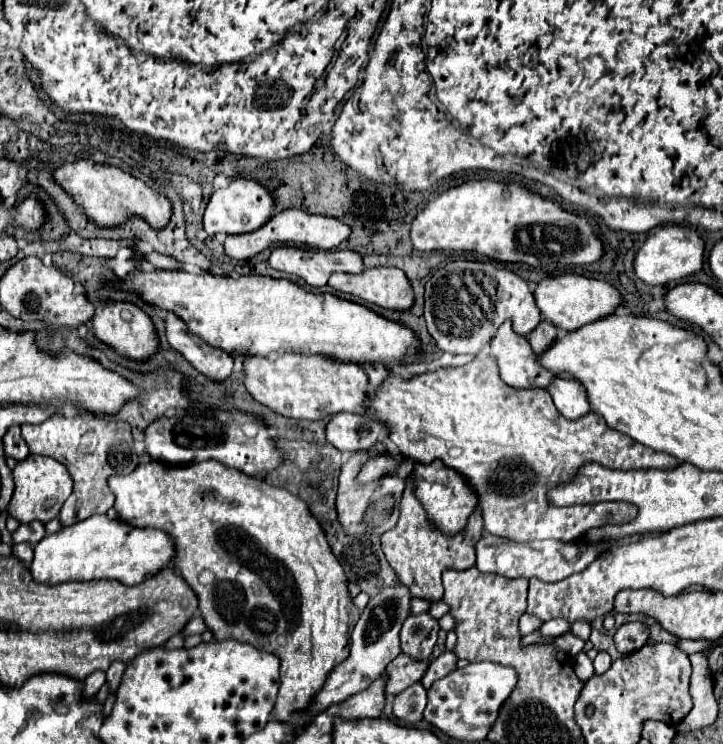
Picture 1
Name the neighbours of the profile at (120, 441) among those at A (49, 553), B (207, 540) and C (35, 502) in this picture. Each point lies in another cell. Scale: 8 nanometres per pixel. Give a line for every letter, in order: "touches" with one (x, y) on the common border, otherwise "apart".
A: touches (84, 519)
B: touches (110, 488)
C: touches (66, 469)

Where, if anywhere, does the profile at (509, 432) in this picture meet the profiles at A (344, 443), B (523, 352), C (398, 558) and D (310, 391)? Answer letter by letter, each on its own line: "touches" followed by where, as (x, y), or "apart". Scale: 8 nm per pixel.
A: touches (380, 421)
B: touches (508, 383)
C: touches (483, 521)
D: touches (368, 400)

